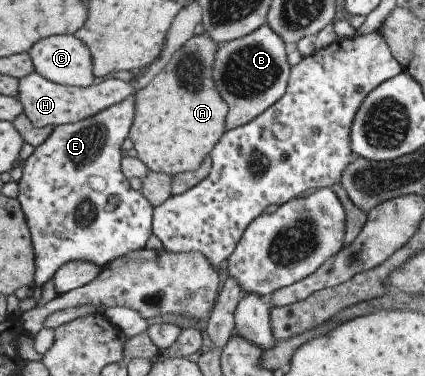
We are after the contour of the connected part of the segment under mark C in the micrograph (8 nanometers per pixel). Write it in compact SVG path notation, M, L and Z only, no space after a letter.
M51 35L42 38L31 45L27 54L32 62L33 71L52 83L70 87L86 87L93 82L90 52L73 35Z

